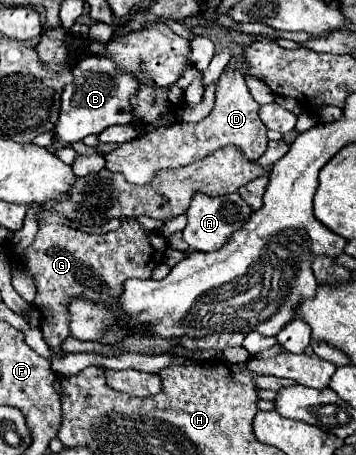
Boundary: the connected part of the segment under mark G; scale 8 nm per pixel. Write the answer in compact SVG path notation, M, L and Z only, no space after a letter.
M120 219L120 225L122 227L118 227L116 231L98 233L98 235L80 231L76 227L60 225L60 223L44 225L38 229L36 239L30 245L30 249L20 257L20 261L24 263L24 267L30 271L30 275L36 281L38 293L34 299L34 307L44 315L44 323L40 325L40 329L44 333L44 341L54 351L52 359L60 359L66 355L62 351L62 341L66 337L70 337L70 327L68 327L68 323L70 323L70 315L68 315L70 299L84 297L92 303L104 303L108 309L114 309L118 305L118 297L122 295L122 285L126 279L130 279L130 277L150 279L154 267L164 261L164 239L158 237L156 231L142 229L136 219Z

